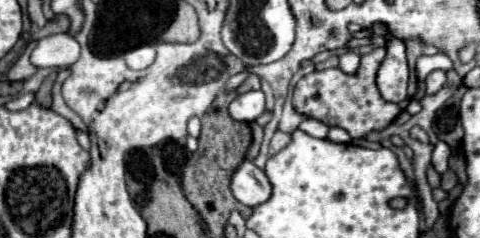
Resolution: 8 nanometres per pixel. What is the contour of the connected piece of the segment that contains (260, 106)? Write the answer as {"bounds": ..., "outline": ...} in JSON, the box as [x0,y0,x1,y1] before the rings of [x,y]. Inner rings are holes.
{"bounds":[229,91,265,121],"outline":[[[247,91],[243,95],[239,95],[237,99],[231,101],[229,105],[229,115],[235,121],[255,121],[261,113],[265,111],[265,93],[259,91]]]}

